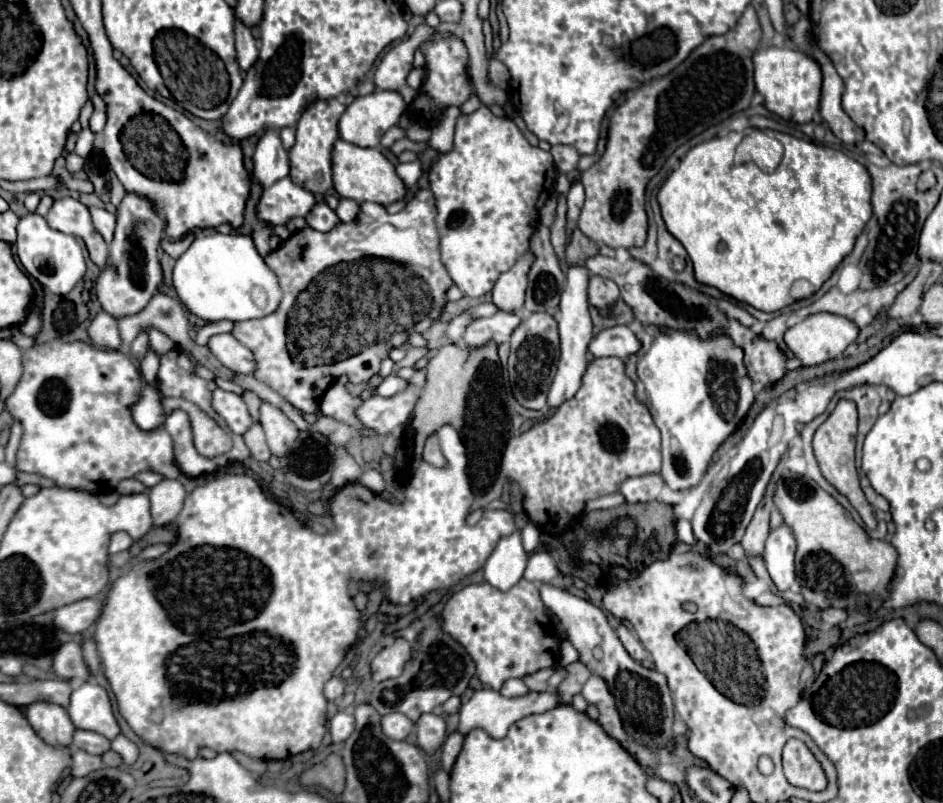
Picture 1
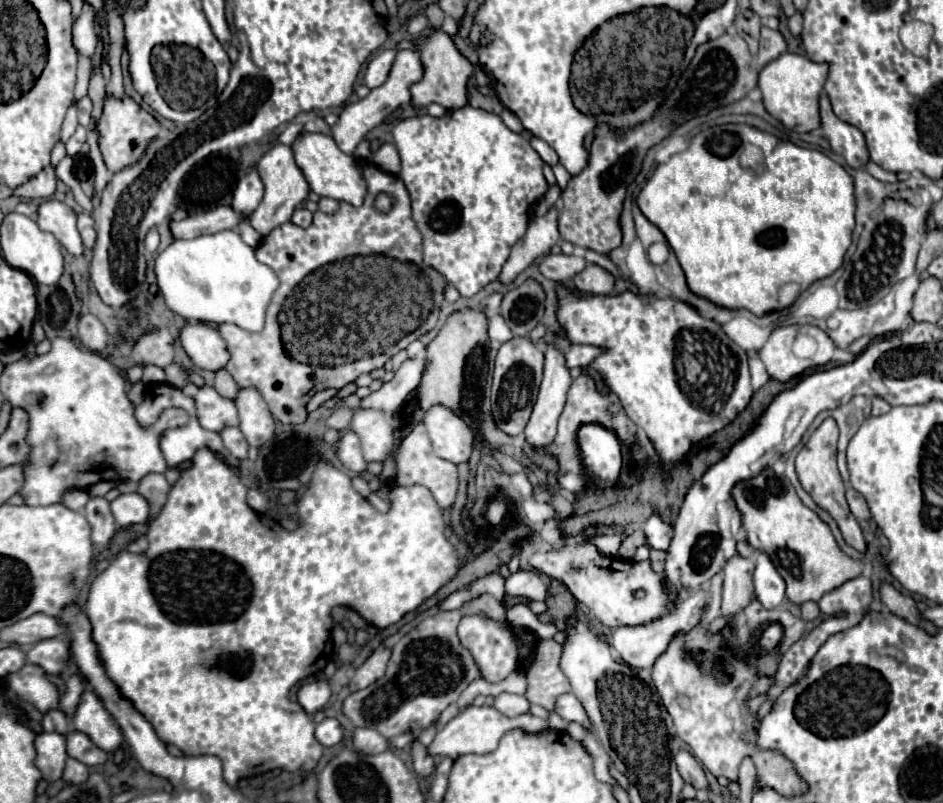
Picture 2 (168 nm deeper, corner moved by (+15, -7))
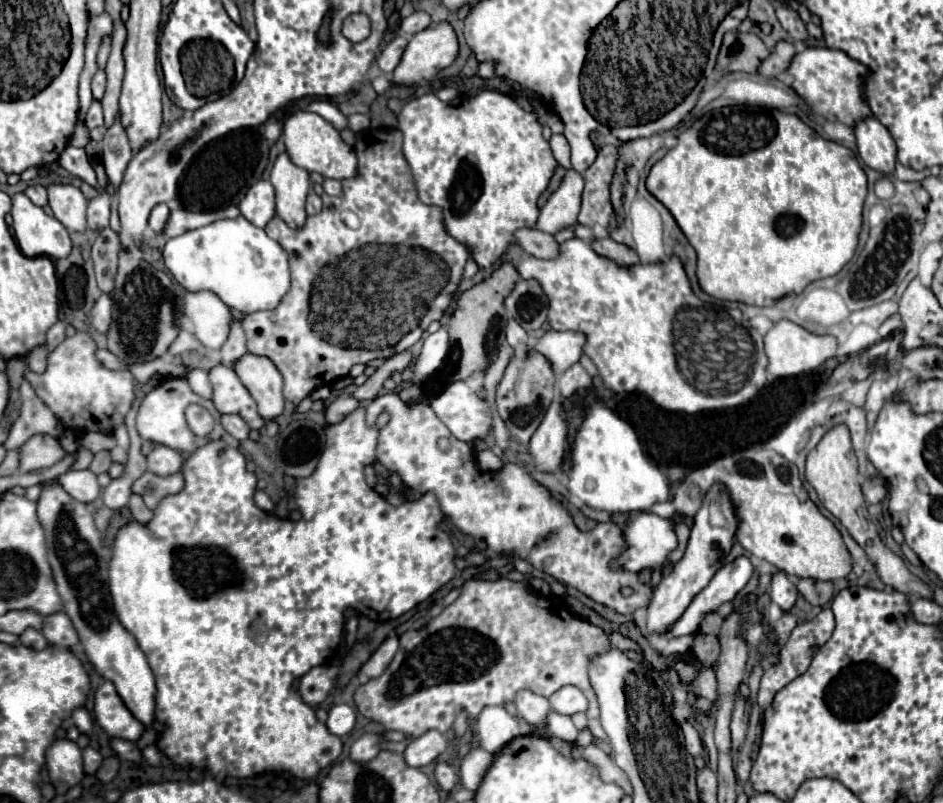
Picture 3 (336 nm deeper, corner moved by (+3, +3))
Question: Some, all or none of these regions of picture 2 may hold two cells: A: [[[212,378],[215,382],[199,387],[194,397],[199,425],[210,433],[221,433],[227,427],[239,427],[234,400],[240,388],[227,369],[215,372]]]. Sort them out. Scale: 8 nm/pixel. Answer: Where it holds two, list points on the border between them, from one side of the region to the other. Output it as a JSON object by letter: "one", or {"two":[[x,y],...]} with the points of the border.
{"A":{"two":[[211,383],[211,386],[220,395],[233,401]]}}

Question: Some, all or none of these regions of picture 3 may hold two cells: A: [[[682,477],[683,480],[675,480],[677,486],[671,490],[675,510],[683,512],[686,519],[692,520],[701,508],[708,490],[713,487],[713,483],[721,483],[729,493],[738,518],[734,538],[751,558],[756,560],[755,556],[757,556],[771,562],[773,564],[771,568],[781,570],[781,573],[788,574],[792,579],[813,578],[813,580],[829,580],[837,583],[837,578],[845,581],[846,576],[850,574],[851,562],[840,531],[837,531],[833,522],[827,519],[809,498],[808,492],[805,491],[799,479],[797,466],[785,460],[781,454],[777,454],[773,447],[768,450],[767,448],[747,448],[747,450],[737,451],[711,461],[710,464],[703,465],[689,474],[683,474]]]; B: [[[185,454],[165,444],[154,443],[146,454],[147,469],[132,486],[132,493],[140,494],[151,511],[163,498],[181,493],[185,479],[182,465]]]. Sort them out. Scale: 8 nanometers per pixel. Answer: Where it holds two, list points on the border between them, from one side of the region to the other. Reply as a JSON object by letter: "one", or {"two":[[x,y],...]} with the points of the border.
{"A":"one","B":{"two":[[148,471],[161,475],[181,471]]}}

